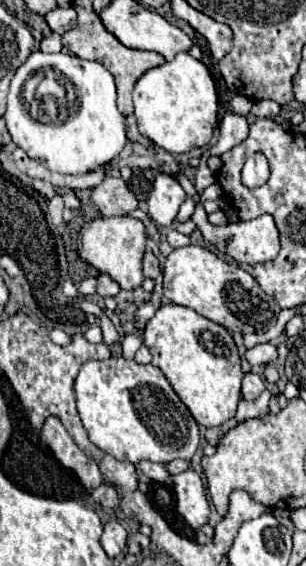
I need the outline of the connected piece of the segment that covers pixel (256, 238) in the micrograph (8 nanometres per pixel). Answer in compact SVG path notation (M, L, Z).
M179 172L179 184L187 192L187 196L195 202L195 214L193 214L191 220L197 224L197 228L201 230L201 234L205 236L205 240L209 244L217 246L219 250L227 252L231 258L235 258L237 262L243 262L243 264L267 262L267 260L273 260L279 254L279 230L277 230L275 220L273 220L271 214L263 214L263 216L259 216L255 220L247 220L247 222L233 222L233 224L225 224L225 226L213 226L207 220L207 214L203 210L201 198L199 198L199 192L195 190L195 186L191 184L191 180L183 172Z

